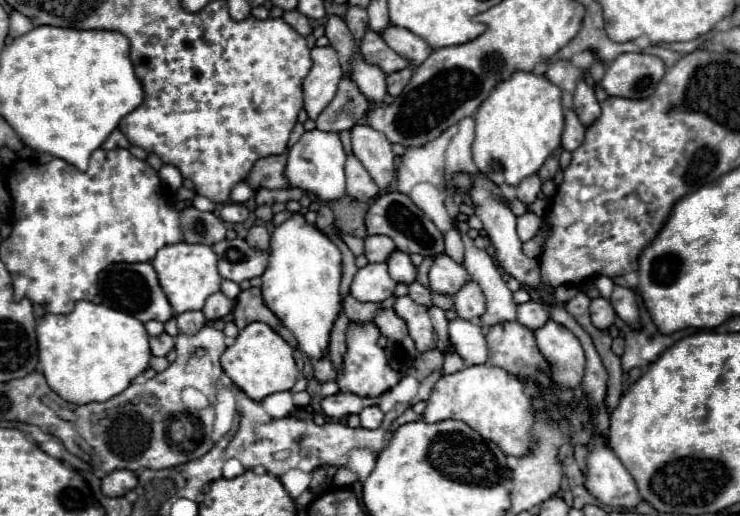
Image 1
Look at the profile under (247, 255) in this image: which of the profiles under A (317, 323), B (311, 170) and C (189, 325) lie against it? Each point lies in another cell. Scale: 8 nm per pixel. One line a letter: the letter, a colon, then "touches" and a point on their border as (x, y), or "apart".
A: touches (266, 264)
B: apart
C: apart

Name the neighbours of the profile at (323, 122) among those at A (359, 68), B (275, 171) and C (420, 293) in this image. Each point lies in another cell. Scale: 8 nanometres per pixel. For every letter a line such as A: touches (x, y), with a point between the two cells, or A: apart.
A: touches (360, 90)
B: apart
C: apart

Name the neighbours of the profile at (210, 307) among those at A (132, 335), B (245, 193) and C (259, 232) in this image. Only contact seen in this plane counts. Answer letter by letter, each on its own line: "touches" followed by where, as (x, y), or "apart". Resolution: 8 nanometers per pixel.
A: apart
B: apart
C: apart

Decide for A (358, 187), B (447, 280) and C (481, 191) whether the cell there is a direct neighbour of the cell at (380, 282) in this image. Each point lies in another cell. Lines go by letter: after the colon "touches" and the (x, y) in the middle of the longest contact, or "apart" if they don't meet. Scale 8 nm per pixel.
A: apart
B: apart
C: apart

